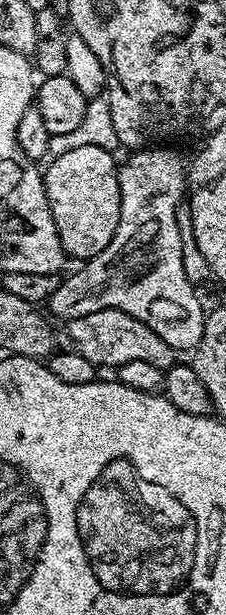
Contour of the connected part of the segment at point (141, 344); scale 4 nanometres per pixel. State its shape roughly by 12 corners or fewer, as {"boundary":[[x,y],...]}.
{"boundary":[[123,310],[68,321],[75,351],[102,369],[151,362],[174,345]]}

